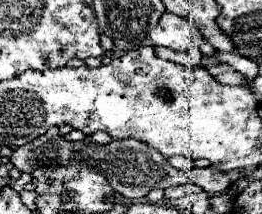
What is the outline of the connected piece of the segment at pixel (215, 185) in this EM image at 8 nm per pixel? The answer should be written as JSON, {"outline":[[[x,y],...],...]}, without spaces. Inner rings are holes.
{"outline":[[[193,168],[187,174],[187,182],[195,182],[199,184],[205,192],[219,192],[219,190],[225,190],[229,184],[233,184],[237,178],[235,178],[235,172],[233,174],[223,174],[223,172],[217,172],[217,170],[211,170],[211,168]]]}

